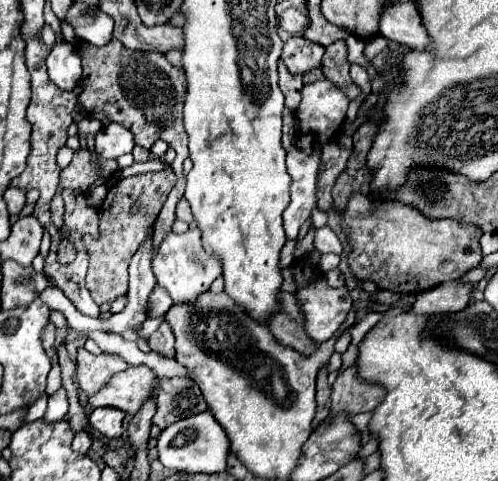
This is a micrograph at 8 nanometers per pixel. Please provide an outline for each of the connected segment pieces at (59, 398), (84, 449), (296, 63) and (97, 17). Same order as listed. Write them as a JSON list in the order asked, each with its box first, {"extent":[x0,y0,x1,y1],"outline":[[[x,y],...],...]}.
[{"extent":[44,387,68,423],"outline":[[[60,387],[60,389],[48,399],[48,409],[46,409],[44,421],[48,421],[48,423],[60,421],[66,413],[68,413],[68,395],[66,395],[66,389]]]},{"extent":[72,431,92,453],"outline":[[[80,431],[80,433],[76,433],[74,435],[74,443],[72,443],[72,449],[76,451],[76,453],[88,453],[90,451],[90,447],[92,447],[92,437],[88,435],[88,433],[84,433],[84,431]]]},{"extent":[280,35,324,73],"outline":[[[292,35],[284,49],[280,59],[286,63],[286,67],[290,69],[290,73],[306,73],[308,69],[320,67],[320,59],[324,55],[324,47],[318,43],[312,43],[304,37]]]},{"extent":[66,3,112,45],"outline":[[[74,3],[66,15],[66,21],[74,27],[80,41],[92,45],[106,45],[112,39],[112,17],[102,13],[98,7],[86,3]]]}]

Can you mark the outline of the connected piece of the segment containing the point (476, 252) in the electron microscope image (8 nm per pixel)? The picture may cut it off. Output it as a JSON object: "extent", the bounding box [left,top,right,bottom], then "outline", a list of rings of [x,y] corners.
{"extent":[342,193,482,293],"outline":[[[352,193],[342,211],[342,229],[352,247],[348,269],[360,281],[372,281],[378,289],[420,293],[444,281],[460,279],[482,261],[482,229],[458,219],[428,219],[400,201],[378,201]]]}

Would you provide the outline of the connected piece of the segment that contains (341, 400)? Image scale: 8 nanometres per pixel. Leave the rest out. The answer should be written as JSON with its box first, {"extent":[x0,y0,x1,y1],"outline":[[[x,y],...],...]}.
{"extent":[330,367,384,415],"outline":[[[350,367],[338,375],[332,387],[330,415],[356,415],[372,411],[382,397],[384,389],[380,385],[364,385],[364,381],[356,379],[356,367]]]}

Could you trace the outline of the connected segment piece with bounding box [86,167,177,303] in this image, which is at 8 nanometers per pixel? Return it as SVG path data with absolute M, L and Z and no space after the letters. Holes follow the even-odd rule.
M166 167L160 173L142 173L126 177L118 181L114 187L110 187L104 205L100 207L100 235L86 237L86 247L90 255L86 289L92 293L92 299L96 303L112 303L114 299L128 293L128 263L140 247L140 243L146 239L148 229L154 224L176 181L174 171ZM134 205L138 205L136 213L132 213Z

